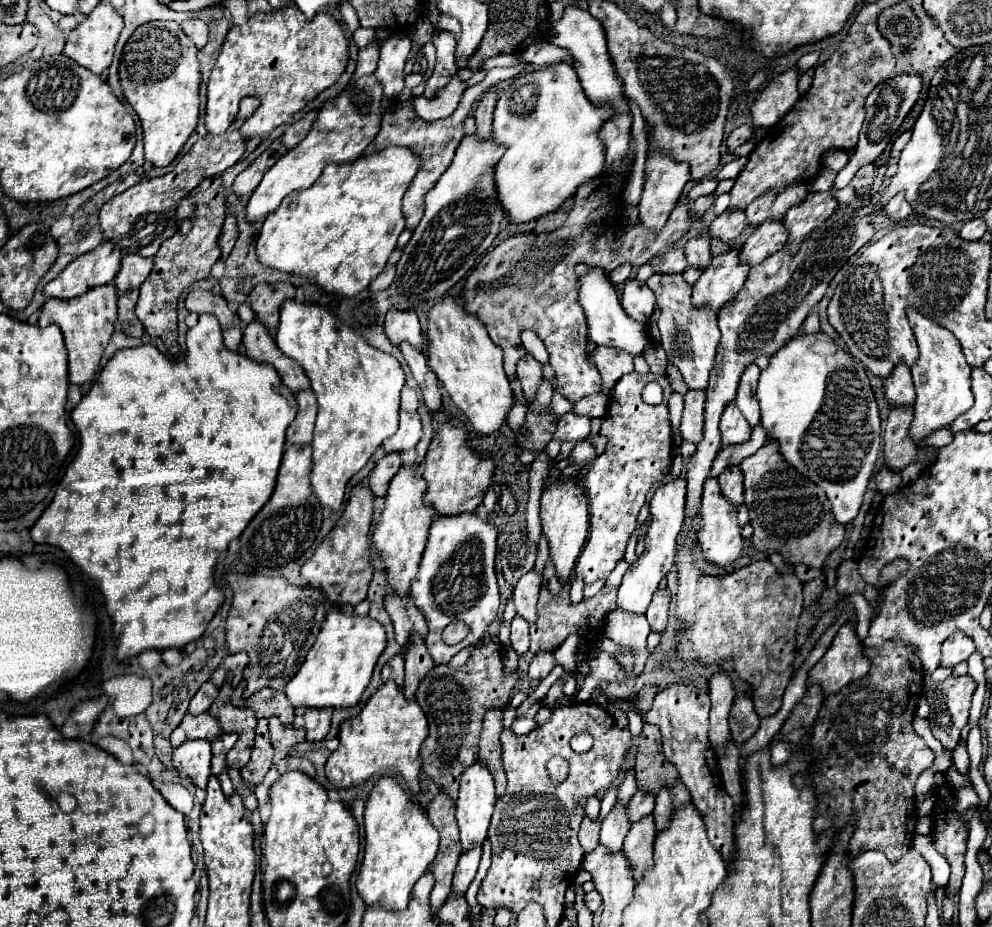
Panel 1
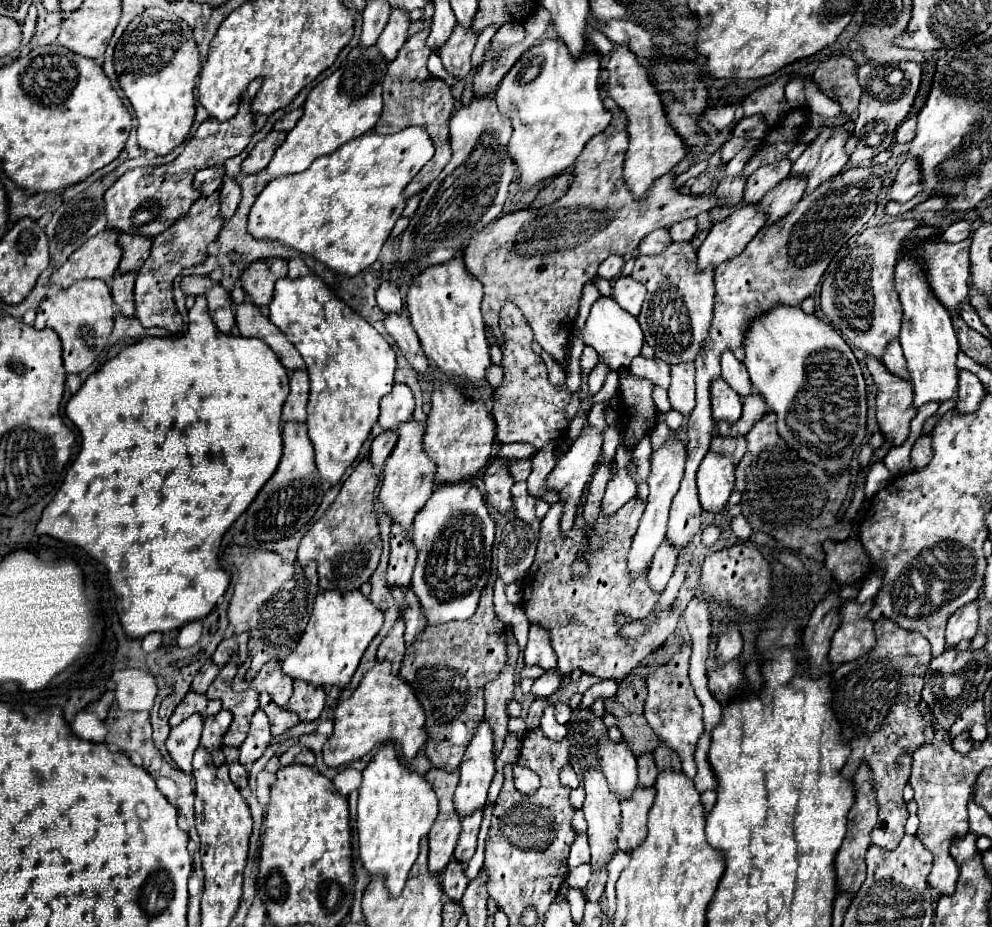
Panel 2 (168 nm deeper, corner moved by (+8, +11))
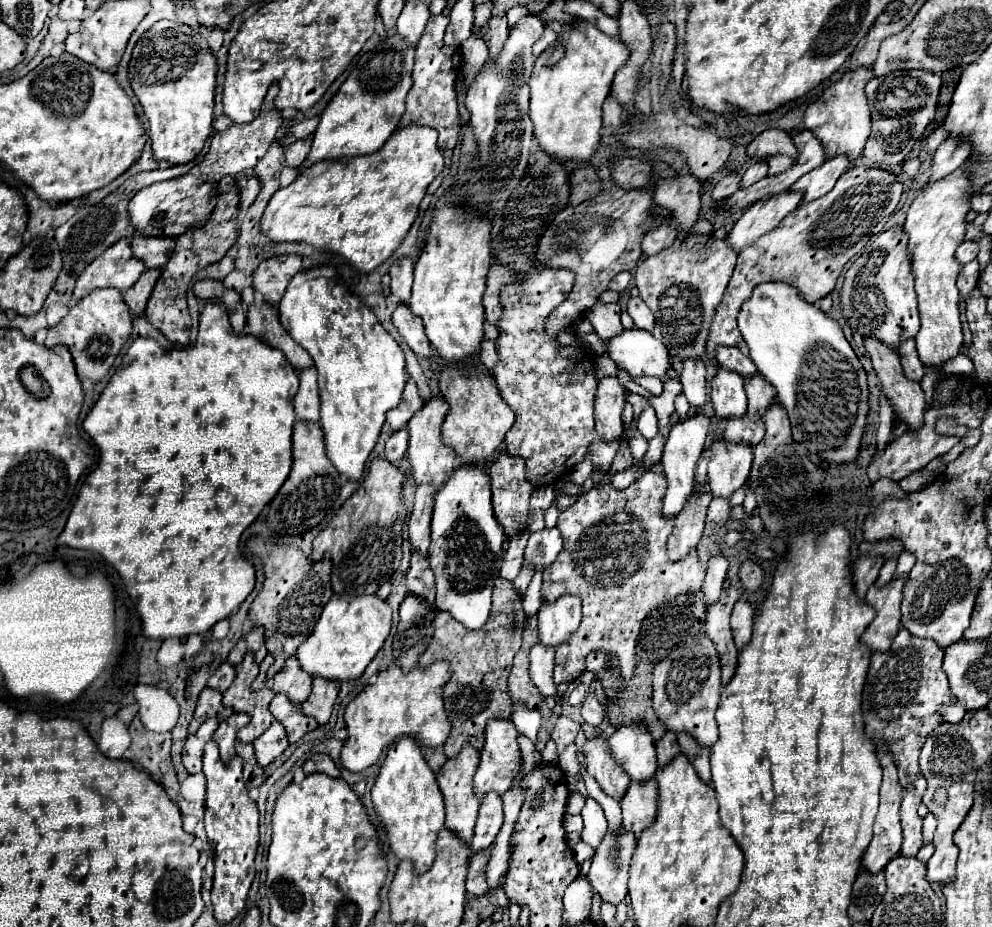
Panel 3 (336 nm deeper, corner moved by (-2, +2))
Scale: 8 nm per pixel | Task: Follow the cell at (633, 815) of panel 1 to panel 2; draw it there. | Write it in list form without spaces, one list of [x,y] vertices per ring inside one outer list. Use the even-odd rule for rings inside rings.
[[[642,753],[638,757],[638,783],[646,785],[646,787],[652,787],[656,777],[658,777],[658,767],[656,767],[654,755],[652,753]]]

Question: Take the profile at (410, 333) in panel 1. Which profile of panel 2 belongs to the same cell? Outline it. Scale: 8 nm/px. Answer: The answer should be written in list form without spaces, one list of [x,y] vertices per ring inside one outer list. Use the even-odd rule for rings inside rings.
[[[384,279],[382,283],[380,283],[380,287],[376,289],[376,301],[378,301],[378,305],[380,305],[380,309],[384,311],[384,313],[398,313],[398,311],[402,311],[402,307],[404,307],[404,303],[402,303],[402,295],[400,295],[400,291],[398,291],[398,285],[394,283],[394,281],[388,281],[388,279]]]

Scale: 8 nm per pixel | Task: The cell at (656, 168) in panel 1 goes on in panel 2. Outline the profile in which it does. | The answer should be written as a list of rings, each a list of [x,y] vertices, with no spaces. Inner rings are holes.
[[[614,45],[612,53],[602,61],[602,87],[616,101],[618,109],[626,115],[626,131],[630,137],[630,149],[626,153],[624,177],[636,197],[644,197],[650,183],[654,183],[664,173],[672,171],[676,163],[686,157],[686,145],[674,127],[666,119],[664,105],[660,95],[656,93],[646,69],[638,63],[636,55],[628,49],[628,45]]]

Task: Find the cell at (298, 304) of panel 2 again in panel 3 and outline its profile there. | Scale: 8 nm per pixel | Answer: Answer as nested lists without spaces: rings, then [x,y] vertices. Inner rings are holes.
[[[330,266],[298,272],[290,280],[278,312],[284,330],[304,346],[316,364],[326,454],[340,476],[360,480],[366,460],[378,442],[386,410],[394,408],[402,398],[408,378],[404,352],[380,326],[372,310],[340,284]]]

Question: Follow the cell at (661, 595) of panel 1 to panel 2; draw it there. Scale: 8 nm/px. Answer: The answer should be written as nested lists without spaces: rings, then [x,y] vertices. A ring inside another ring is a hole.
[[[664,539],[658,547],[658,553],[654,553],[654,559],[650,563],[650,573],[648,573],[648,581],[654,591],[658,591],[658,593],[664,591],[664,587],[676,567],[676,559],[678,559],[678,549],[674,545],[670,545],[670,541]]]

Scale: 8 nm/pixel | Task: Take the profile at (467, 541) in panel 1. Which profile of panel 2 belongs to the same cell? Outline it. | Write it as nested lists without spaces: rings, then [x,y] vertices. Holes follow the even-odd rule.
[[[468,481],[438,485],[426,505],[418,511],[412,525],[412,541],[418,549],[412,589],[418,595],[430,625],[470,619],[474,615],[480,593],[490,577],[494,527],[482,493]]]

